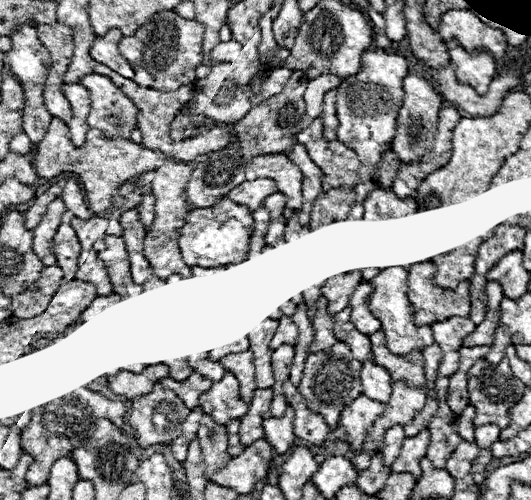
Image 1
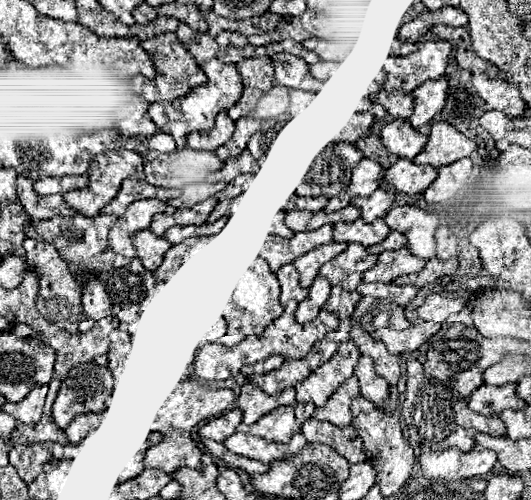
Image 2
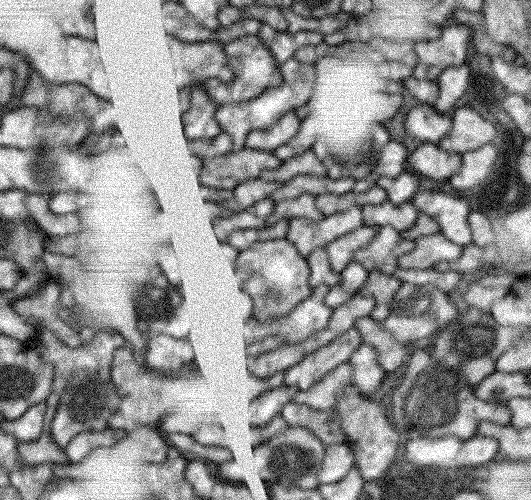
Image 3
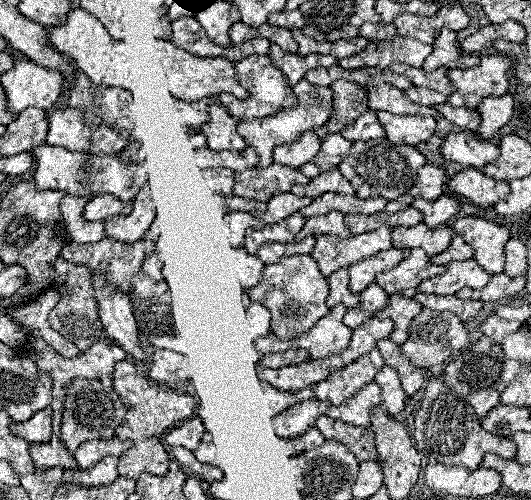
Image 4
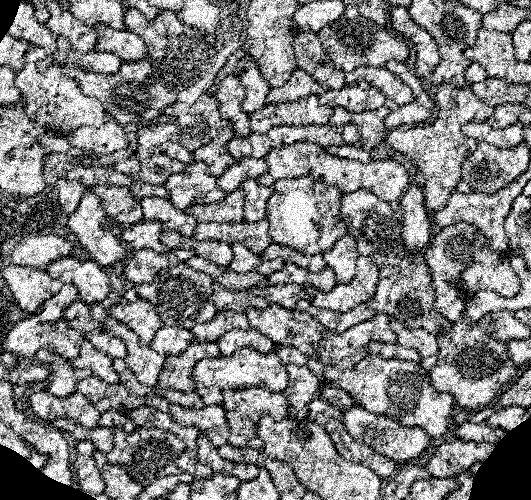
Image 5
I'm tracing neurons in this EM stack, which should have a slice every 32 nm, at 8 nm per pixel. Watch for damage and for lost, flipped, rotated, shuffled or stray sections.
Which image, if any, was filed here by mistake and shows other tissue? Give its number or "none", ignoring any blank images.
none

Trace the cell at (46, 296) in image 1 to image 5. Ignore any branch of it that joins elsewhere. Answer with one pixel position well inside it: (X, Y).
(311, 57)

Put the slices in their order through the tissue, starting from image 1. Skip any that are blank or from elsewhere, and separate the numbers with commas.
1, 5, 2, 3, 4

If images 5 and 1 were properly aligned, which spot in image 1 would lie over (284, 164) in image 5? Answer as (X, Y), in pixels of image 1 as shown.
(167, 262)

